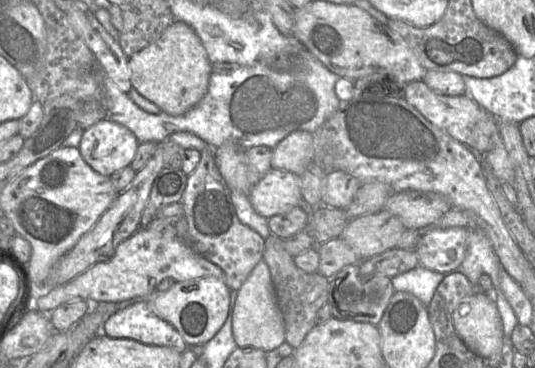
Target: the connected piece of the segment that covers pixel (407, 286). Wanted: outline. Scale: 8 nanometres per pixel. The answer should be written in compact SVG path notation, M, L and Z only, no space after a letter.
M418 266L391 278L395 292L408 292L416 296L425 306L429 306L438 285L446 274Z

